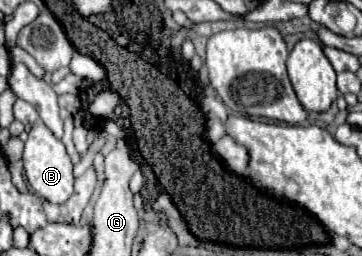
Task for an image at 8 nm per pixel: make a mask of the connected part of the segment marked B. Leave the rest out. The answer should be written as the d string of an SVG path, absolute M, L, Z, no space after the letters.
M37 122L29 130L29 138L25 142L25 152L23 152L23 164L29 186L37 196L61 204L73 194L73 162L65 150L65 144L59 138L55 138L53 132L43 122Z

